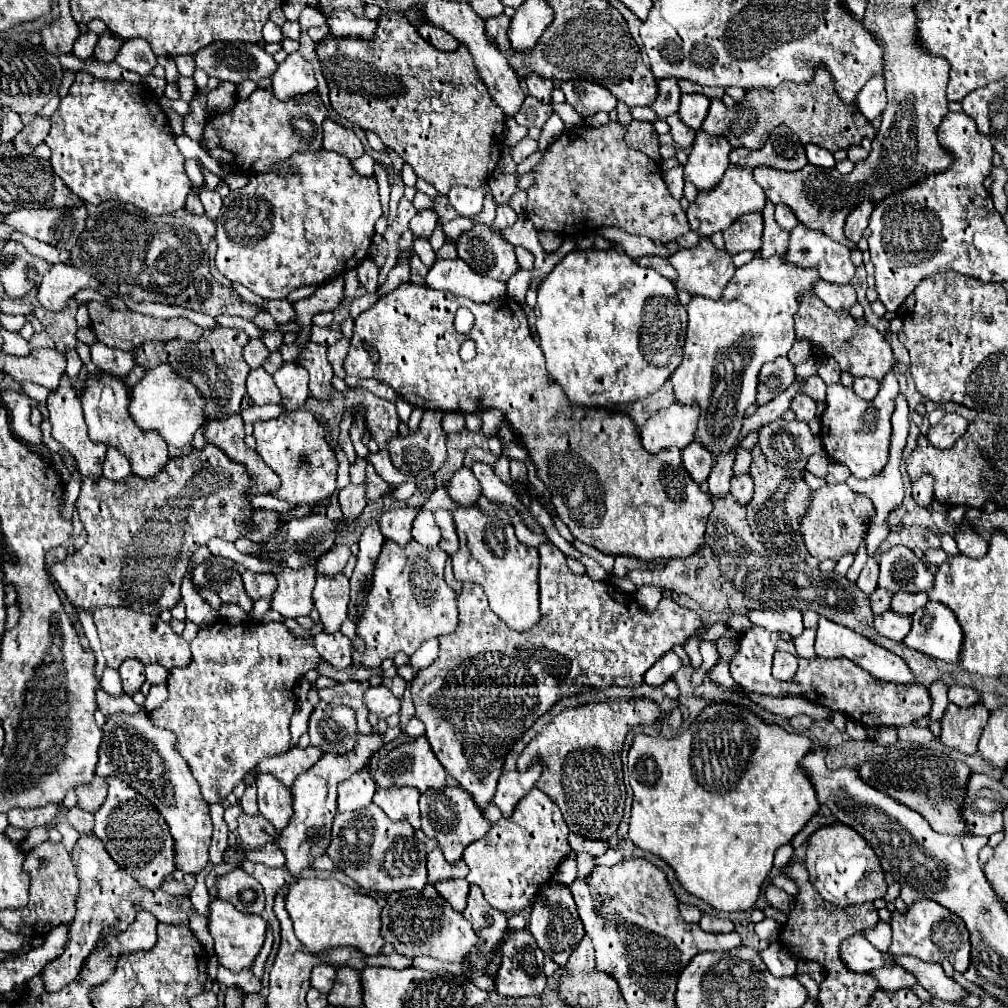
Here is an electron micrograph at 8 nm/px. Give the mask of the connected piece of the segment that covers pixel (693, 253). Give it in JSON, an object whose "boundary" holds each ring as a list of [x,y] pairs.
{"boundary":[[[702,239],[694,249],[680,249],[670,257],[670,265],[676,269],[678,277],[674,281],[674,287],[678,291],[688,291],[690,295],[702,295],[702,297],[710,297],[710,299],[720,299],[724,287],[728,285],[728,281],[734,277],[734,263],[732,263],[732,255],[726,251],[718,251],[714,249],[714,245],[710,243],[710,239]]]}

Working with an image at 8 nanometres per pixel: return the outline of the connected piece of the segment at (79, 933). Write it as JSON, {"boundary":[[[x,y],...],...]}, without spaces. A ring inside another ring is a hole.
{"boundary":[[[82,835],[72,851],[72,863],[76,867],[78,879],[80,879],[80,895],[78,895],[78,909],[76,917],[70,925],[70,943],[66,951],[50,961],[42,971],[40,979],[46,985],[46,991],[54,993],[62,987],[70,985],[70,981],[76,979],[80,973],[80,967],[84,959],[90,955],[94,943],[100,937],[100,931],[104,927],[116,927],[124,931],[130,921],[134,921],[138,911],[152,913],[158,921],[168,925],[184,925],[188,923],[188,911],[192,909],[192,903],[188,897],[172,897],[164,893],[162,889],[144,889],[138,885],[138,881],[132,879],[122,867],[118,867],[110,855],[106,855],[106,849],[102,847],[100,839],[96,835]]]}

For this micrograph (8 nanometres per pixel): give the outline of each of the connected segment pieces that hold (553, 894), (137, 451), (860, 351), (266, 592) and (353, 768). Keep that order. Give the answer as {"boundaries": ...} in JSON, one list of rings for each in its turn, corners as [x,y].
{"boundaries":[[[[546,883],[540,887],[540,899],[542,899],[542,903],[534,903],[534,907],[532,907],[530,931],[532,931],[538,947],[542,949],[542,953],[546,957],[550,957],[554,963],[558,963],[560,967],[564,967],[570,953],[576,949],[576,945],[584,937],[582,921],[576,913],[576,905],[574,905],[574,899],[572,899],[572,893],[568,891],[568,887],[562,887],[556,883],[552,883],[552,885]]],[[[104,373],[90,377],[86,381],[84,393],[82,393],[82,409],[84,409],[84,417],[86,417],[86,425],[88,425],[88,435],[96,443],[106,443],[106,445],[116,447],[122,455],[128,457],[134,475],[138,475],[142,479],[150,479],[150,477],[158,475],[158,471],[168,463],[168,459],[170,459],[168,447],[158,433],[154,433],[154,431],[142,433],[134,425],[134,421],[128,415],[128,401],[130,401],[130,391],[120,379],[108,377]]],[[[806,291],[798,303],[798,311],[794,315],[794,331],[798,341],[804,339],[822,355],[834,357],[840,365],[840,371],[848,371],[852,377],[872,377],[880,381],[894,367],[894,355],[888,341],[872,325],[858,325],[850,311],[830,309],[810,291]]],[[[246,571],[242,575],[244,579],[244,589],[248,593],[248,597],[252,601],[258,601],[262,597],[272,597],[274,589],[276,589],[276,577],[272,573],[254,573],[254,571]]],[[[372,733],[372,735],[358,735],[358,745],[354,751],[348,755],[322,755],[322,759],[310,767],[310,771],[302,773],[294,785],[290,787],[292,791],[292,809],[294,815],[288,823],[288,827],[280,833],[278,845],[282,847],[286,855],[286,867],[290,869],[292,875],[298,875],[302,869],[310,867],[310,863],[324,855],[326,847],[330,845],[330,831],[332,831],[332,819],[336,815],[336,787],[340,781],[348,779],[352,773],[356,773],[364,761],[378,751],[382,745],[382,735]]]]}

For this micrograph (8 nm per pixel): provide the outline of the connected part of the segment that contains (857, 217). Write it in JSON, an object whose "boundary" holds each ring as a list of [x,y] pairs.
{"boundary":[[[864,201],[862,205],[858,205],[846,219],[846,227],[844,227],[844,235],[848,241],[852,241],[854,245],[860,241],[864,229],[868,227],[868,219],[870,219],[870,213],[874,209],[874,203],[872,201]]]}

